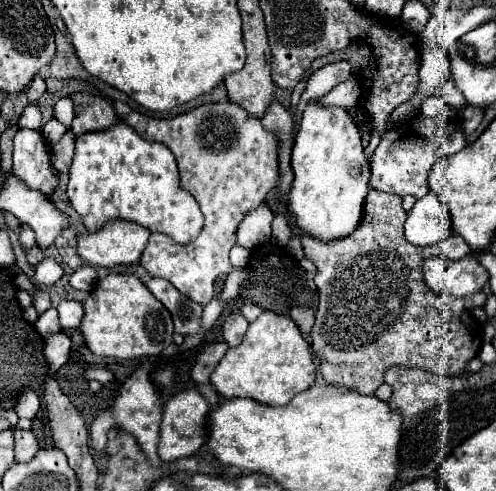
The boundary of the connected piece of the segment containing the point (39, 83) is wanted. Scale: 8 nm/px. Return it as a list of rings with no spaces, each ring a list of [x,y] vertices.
[[[34,77],[32,79],[32,83],[30,83],[30,87],[28,87],[28,91],[26,91],[26,95],[28,95],[28,101],[38,101],[42,95],[44,95],[44,91],[46,91],[46,83],[44,83],[44,79],[42,77]]]

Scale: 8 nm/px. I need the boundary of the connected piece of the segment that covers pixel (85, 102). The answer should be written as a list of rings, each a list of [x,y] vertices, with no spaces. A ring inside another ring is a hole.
[[[72,93],[72,99],[76,103],[74,107],[76,117],[72,123],[72,131],[76,135],[84,135],[90,131],[104,131],[120,121],[116,111],[110,107],[110,101],[100,95]]]

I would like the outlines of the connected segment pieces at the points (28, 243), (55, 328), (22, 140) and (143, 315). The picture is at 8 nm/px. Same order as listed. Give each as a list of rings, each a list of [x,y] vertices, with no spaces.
[[[20,225],[20,245],[28,251],[28,249],[32,249],[34,245],[36,245],[36,241],[34,241],[34,233],[30,231],[30,227],[28,225]]]
[[[50,309],[46,313],[42,313],[36,321],[36,329],[42,337],[48,337],[48,335],[54,335],[54,333],[60,333],[62,327],[60,327],[60,321],[58,321],[58,311],[56,309]]]
[[[18,129],[14,137],[14,175],[46,197],[58,191],[60,175],[50,163],[50,151],[40,131]]]
[[[110,273],[96,283],[84,301],[84,317],[80,329],[88,349],[94,355],[116,359],[160,355],[172,343],[174,333],[170,311],[154,299],[154,295],[138,277],[122,273]]]

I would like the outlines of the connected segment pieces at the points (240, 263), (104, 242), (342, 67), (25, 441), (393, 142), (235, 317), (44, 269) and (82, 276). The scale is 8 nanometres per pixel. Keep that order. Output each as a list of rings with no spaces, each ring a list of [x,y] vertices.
[[[240,245],[232,247],[232,251],[230,251],[230,263],[234,267],[244,267],[248,263],[248,259],[250,259],[250,253],[244,247],[240,247]]]
[[[106,221],[96,231],[78,233],[78,255],[94,267],[132,265],[144,253],[150,231],[130,221]]]
[[[334,61],[334,63],[328,63],[324,67],[320,67],[318,71],[312,73],[302,97],[300,97],[300,103],[294,111],[296,119],[300,121],[302,117],[302,111],[306,107],[306,103],[310,99],[316,99],[316,97],[324,97],[328,91],[332,91],[332,87],[336,87],[338,83],[342,83],[344,79],[348,79],[348,75],[352,73],[352,67],[348,61]]]
[[[14,431],[14,453],[16,453],[16,461],[20,463],[28,463],[36,457],[36,453],[40,451],[38,439],[34,437],[32,431]]]
[[[420,113],[406,123],[388,129],[372,159],[370,159],[370,187],[386,193],[396,193],[400,197],[404,195],[414,195],[414,197],[424,197],[430,187],[428,187],[428,173],[430,169],[444,157],[458,153],[464,149],[466,137],[462,135],[462,123],[458,117],[448,117],[448,119],[424,119]]]
[[[230,313],[222,325],[222,333],[224,333],[224,339],[230,347],[236,347],[240,345],[240,341],[244,339],[246,335],[246,329],[248,329],[248,321],[242,317],[242,313]]]
[[[44,259],[42,263],[36,265],[36,273],[34,273],[34,281],[38,285],[54,285],[58,279],[62,277],[62,267],[54,261],[54,259]]]
[[[78,267],[70,277],[70,285],[74,289],[92,289],[94,281],[96,281],[94,267]]]

